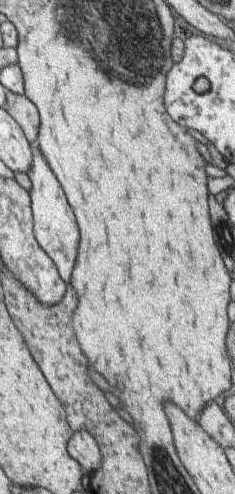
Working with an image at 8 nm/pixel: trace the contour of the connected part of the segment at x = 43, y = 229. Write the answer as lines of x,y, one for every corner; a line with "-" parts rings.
36,142
31,144
32,165
28,170
32,182
30,201
34,220
34,235
41,248
53,259
61,278
69,285
75,256
77,256
77,242
79,242
79,230
75,222
75,213
67,202
66,192
59,186
58,178
51,174
51,168
47,166
47,159
43,156

